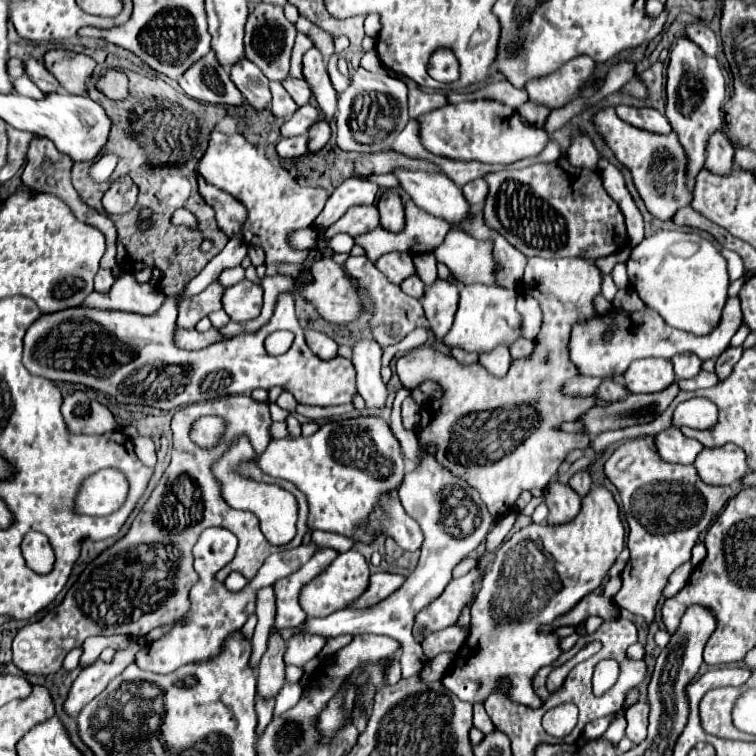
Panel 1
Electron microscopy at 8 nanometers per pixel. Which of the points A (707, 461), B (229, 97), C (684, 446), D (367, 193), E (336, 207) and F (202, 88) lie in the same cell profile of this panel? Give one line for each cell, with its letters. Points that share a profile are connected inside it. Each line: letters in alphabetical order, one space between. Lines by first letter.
A
B F
C
D E

